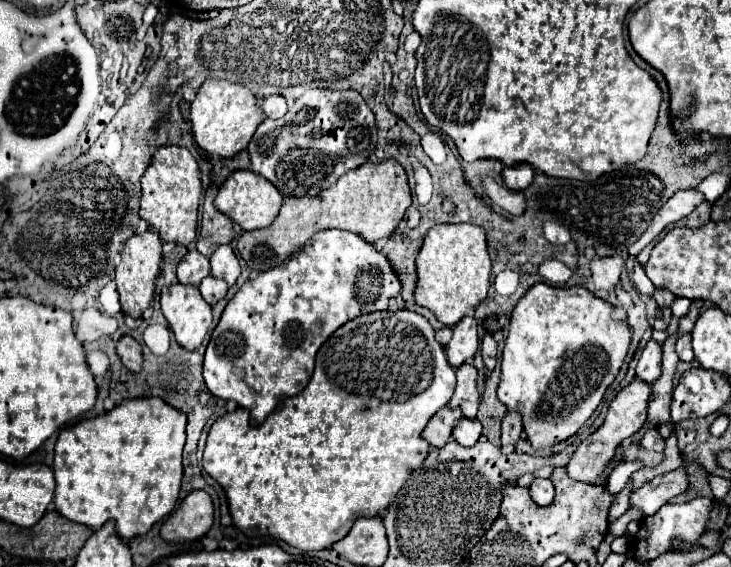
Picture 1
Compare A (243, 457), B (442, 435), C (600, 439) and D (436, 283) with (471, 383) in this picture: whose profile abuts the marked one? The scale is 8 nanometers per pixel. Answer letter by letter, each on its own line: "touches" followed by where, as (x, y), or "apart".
A: touches (455, 387)
B: touches (456, 407)
C: apart
D: apart

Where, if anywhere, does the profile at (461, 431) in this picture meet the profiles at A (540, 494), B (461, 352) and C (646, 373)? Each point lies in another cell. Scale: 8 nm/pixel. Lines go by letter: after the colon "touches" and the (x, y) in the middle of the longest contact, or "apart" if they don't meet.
A: apart
B: apart
C: apart

